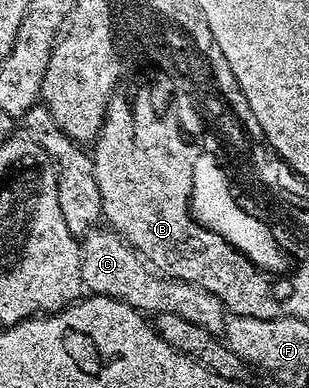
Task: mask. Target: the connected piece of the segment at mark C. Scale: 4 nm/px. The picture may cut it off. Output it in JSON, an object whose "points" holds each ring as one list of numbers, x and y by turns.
{"points":[[92,230,82,237,81,278,83,287,88,293,97,296,108,296,127,303,131,308,139,304,137,311,147,314,150,308,171,308,181,318,193,322,193,326,201,326,205,330,222,333,225,323,225,309,220,300,213,294,201,290,195,284,186,284,183,280,172,280,162,274,156,274,145,263,135,249,123,241,122,236,114,230,99,232]]}

